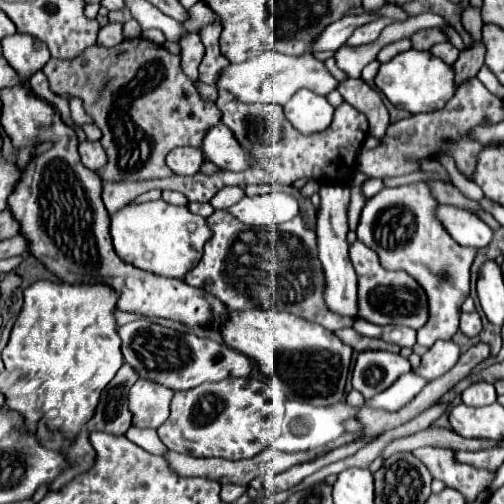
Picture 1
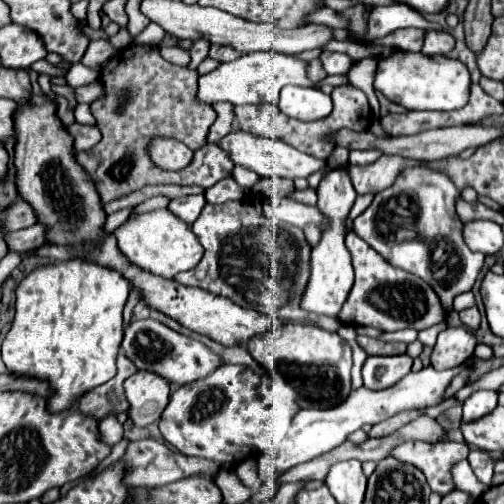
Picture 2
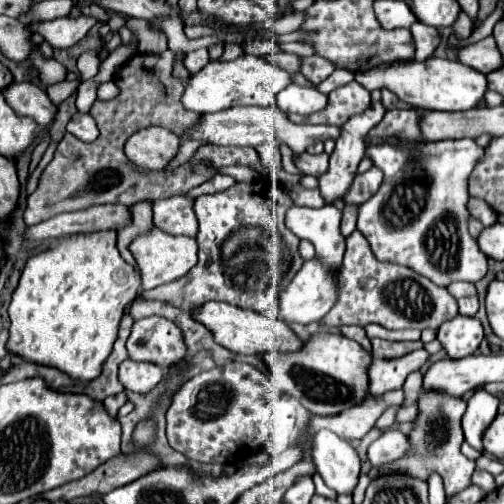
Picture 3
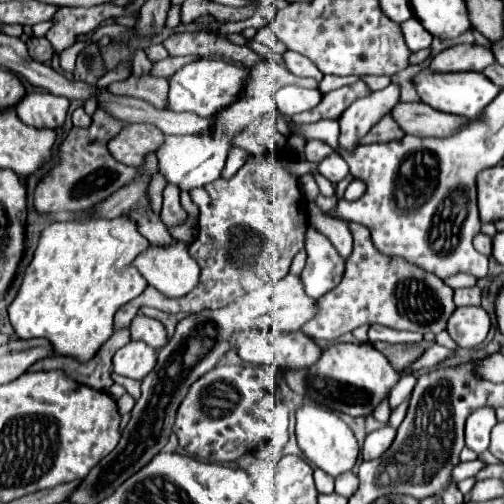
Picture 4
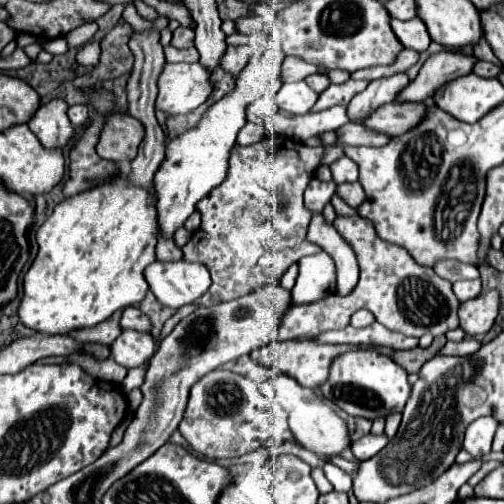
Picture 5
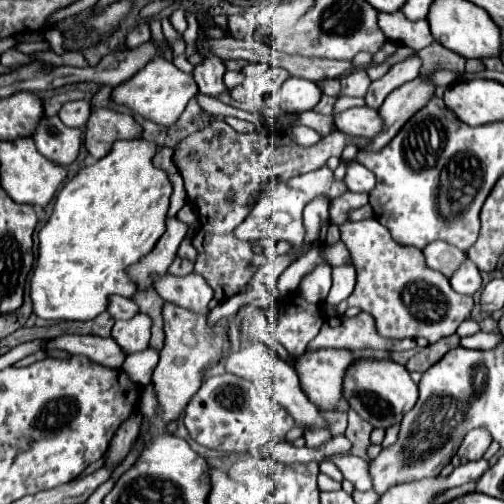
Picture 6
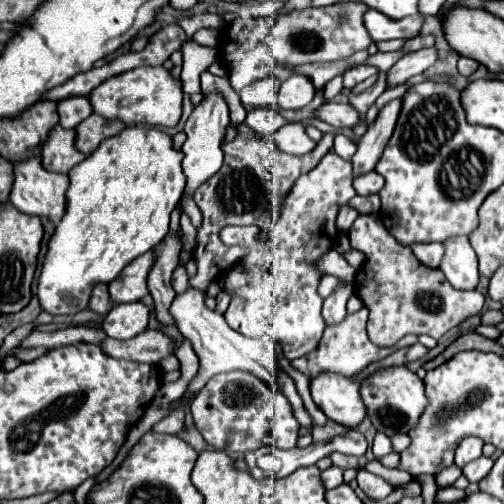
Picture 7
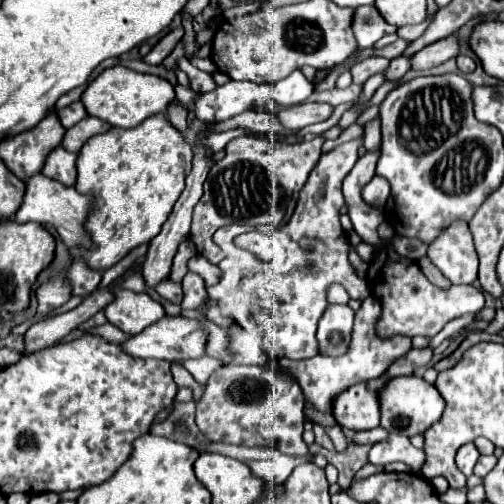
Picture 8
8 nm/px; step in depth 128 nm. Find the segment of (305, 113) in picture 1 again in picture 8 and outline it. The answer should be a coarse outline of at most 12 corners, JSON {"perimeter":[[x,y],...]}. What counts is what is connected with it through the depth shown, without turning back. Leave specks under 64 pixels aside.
{"perimeter":[[300,70],[272,86],[272,98],[282,106],[308,100],[314,84]]}

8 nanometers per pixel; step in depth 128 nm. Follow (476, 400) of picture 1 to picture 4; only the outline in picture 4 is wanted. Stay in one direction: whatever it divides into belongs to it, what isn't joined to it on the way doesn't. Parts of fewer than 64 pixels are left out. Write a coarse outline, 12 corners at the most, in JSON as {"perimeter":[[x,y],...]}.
{"perimeter":[[486,406],[466,420],[466,446],[486,452],[496,414]]}

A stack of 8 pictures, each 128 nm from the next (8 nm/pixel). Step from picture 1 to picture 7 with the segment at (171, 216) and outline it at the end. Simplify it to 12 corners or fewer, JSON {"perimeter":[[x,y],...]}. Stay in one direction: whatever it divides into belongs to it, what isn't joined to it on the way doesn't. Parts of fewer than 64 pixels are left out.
{"perimeter":[[188,288],[172,318],[200,360],[188,384],[246,370],[278,388],[274,352],[232,330]]}

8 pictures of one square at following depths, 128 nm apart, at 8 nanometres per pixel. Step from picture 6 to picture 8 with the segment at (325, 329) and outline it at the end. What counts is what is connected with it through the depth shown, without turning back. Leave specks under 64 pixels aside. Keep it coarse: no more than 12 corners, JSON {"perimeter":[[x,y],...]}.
{"perimeter":[[362,300],[350,350],[278,360],[312,408],[332,414],[334,398],[382,376],[408,336],[380,340],[380,302]]}

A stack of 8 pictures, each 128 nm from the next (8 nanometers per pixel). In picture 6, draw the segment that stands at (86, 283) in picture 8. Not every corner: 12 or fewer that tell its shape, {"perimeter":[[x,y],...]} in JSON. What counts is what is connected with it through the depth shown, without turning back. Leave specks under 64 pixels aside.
{"perimeter":[[110,296],[108,314],[132,318],[138,314],[134,300],[124,296]]}

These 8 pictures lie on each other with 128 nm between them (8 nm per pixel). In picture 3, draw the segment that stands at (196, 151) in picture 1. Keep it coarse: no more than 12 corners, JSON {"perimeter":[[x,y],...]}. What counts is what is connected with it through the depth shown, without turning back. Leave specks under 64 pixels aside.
{"perimeter":[[148,126],[130,136],[124,154],[132,164],[162,170],[180,138]]}

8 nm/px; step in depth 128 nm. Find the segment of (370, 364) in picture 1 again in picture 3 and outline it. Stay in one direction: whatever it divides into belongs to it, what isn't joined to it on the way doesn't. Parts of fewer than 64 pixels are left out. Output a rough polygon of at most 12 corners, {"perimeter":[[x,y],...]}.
{"perimeter":[[428,350],[394,360],[374,360],[370,394],[402,388],[410,372],[428,362]]}

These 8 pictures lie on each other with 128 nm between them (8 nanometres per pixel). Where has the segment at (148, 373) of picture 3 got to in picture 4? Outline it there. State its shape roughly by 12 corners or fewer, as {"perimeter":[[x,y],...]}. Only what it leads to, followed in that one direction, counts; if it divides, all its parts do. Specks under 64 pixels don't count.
{"perimeter":[[130,340],[114,356],[114,372],[142,380],[156,350]]}

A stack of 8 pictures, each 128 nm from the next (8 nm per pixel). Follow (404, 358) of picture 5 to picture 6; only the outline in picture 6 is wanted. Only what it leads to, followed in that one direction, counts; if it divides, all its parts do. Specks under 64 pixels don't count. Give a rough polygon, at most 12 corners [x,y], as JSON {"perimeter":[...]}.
{"perimeter":[[452,334],[408,360],[406,368],[426,372],[444,354],[460,348],[460,336]]}

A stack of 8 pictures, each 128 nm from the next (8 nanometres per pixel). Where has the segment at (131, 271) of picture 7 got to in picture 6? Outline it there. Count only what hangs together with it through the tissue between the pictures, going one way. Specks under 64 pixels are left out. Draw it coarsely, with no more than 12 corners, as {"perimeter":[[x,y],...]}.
{"perimeter":[[168,218],[156,248],[132,266],[140,292],[168,274],[186,236],[186,224]]}

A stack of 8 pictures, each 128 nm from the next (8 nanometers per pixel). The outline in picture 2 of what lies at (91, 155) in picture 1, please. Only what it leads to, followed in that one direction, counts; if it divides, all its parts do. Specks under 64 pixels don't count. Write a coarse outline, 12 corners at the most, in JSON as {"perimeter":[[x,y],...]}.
{"perimeter":[[68,126],[76,150],[90,150],[100,140],[96,126]]}

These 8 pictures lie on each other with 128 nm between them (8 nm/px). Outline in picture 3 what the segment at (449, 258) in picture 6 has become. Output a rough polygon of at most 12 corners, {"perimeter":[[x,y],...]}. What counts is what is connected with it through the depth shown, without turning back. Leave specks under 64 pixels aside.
{"perimeter":[[452,282],[448,292],[454,298],[476,294],[472,282]]}

